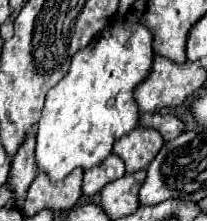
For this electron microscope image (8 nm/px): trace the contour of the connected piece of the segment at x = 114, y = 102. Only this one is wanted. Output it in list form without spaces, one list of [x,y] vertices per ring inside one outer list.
[[[120,18],[114,20],[110,26],[106,26],[90,42],[88,48],[82,48],[82,52],[74,54],[68,74],[48,92],[42,118],[38,122],[36,164],[38,170],[44,170],[52,182],[66,178],[78,166],[88,170],[100,164],[110,154],[112,144],[138,126],[140,114],[138,114],[138,104],[134,100],[134,90],[140,82],[146,80],[146,76],[152,70],[152,58],[154,58],[152,42],[154,42],[154,34],[148,26],[144,26],[142,22],[130,24],[128,20]]]

